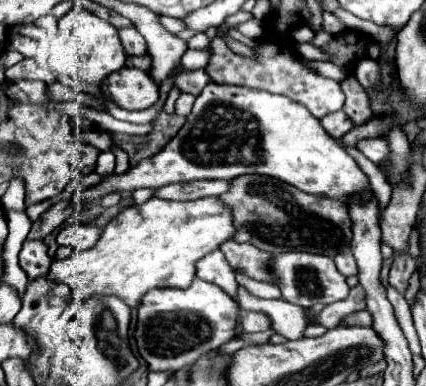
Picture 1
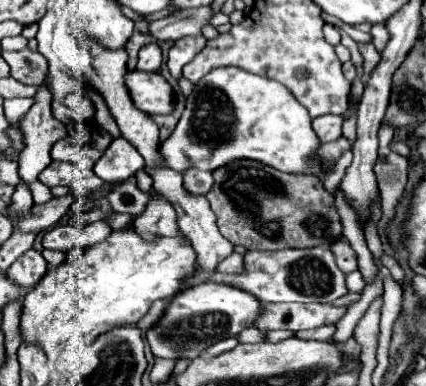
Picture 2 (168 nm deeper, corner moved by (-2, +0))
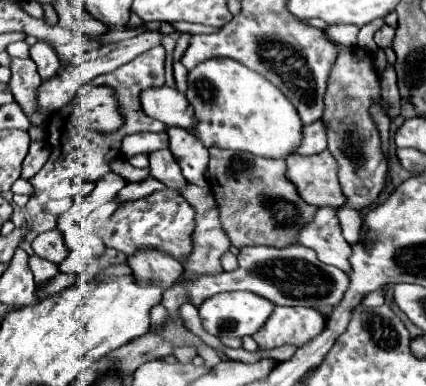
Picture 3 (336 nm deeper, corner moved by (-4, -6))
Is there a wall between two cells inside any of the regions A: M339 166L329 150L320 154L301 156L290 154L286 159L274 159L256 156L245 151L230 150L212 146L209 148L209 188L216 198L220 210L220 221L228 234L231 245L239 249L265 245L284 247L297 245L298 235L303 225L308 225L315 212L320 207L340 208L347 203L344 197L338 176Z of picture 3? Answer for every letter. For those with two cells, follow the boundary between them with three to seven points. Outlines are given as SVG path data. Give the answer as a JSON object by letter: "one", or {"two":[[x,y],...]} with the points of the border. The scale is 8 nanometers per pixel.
{"A":{"two":[[285,159],[284,174],[287,179],[295,187],[298,194],[316,209]]}}

